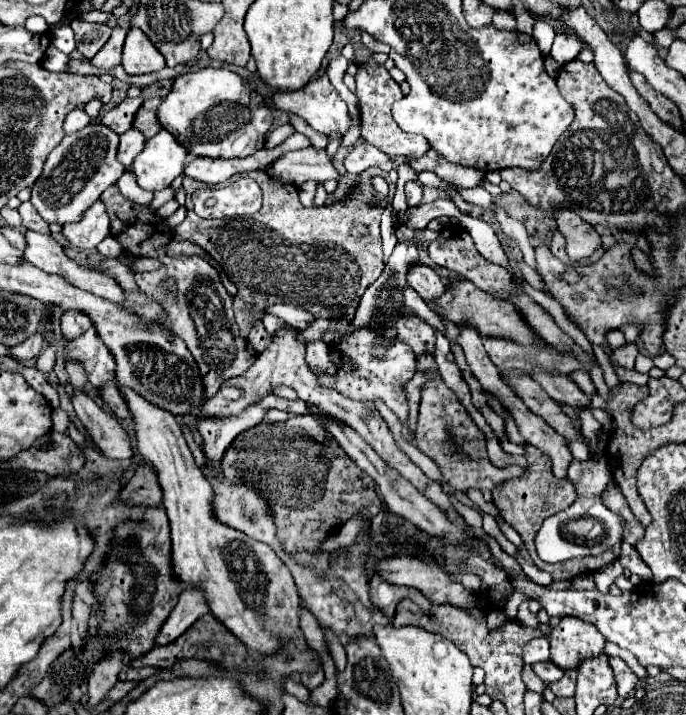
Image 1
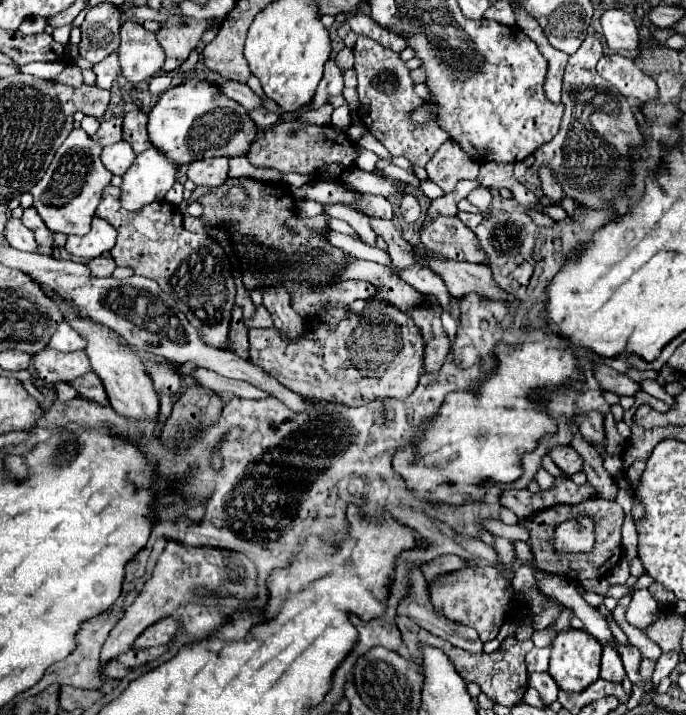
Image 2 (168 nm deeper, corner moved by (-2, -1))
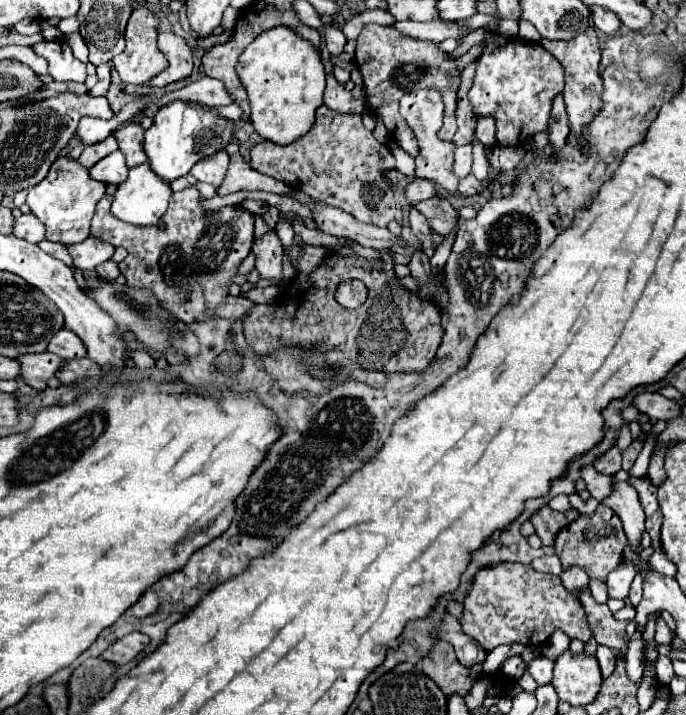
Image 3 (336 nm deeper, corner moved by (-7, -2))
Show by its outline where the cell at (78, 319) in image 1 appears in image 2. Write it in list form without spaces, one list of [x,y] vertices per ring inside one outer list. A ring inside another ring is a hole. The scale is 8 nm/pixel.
[[[62,322],[54,336],[50,338],[50,348],[60,350],[60,352],[74,352],[74,350],[84,350],[86,348],[86,338],[78,334],[74,328],[70,328],[70,322]]]

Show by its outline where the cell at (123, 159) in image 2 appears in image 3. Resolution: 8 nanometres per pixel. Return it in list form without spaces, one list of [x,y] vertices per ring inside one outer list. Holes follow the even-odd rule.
[[[115,151],[107,157],[103,157],[99,163],[95,163],[91,169],[89,169],[89,175],[91,179],[95,181],[101,181],[105,185],[119,185],[127,179],[127,165],[123,161],[123,153]]]

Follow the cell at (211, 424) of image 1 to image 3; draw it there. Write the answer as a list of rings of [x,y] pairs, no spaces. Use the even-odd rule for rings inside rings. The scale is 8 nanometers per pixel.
[[[195,187],[173,193],[161,225],[135,227],[115,221],[109,213],[111,197],[103,197],[97,203],[97,211],[91,221],[91,237],[111,243],[113,247],[127,249],[129,255],[119,263],[127,285],[151,291],[163,303],[163,309],[187,323],[199,321],[199,317],[213,317],[213,311],[225,303],[235,271],[251,253],[255,239],[255,215],[251,211],[241,205],[229,205],[207,215],[207,209],[199,205],[201,199],[203,197]]]

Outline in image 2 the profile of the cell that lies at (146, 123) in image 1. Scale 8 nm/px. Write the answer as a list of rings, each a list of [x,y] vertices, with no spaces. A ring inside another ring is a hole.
[[[132,110],[124,116],[124,140],[132,144],[134,152],[140,154],[150,146],[150,138],[148,138],[148,130],[146,130],[146,122],[148,122],[148,114],[144,110]]]

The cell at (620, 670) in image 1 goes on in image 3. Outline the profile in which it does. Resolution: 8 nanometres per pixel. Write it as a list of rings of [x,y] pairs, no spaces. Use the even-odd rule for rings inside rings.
[[[597,647],[597,661],[599,661],[599,667],[601,667],[601,675],[603,679],[607,679],[613,669],[615,669],[615,657],[613,657],[613,649],[607,649],[607,647]]]

